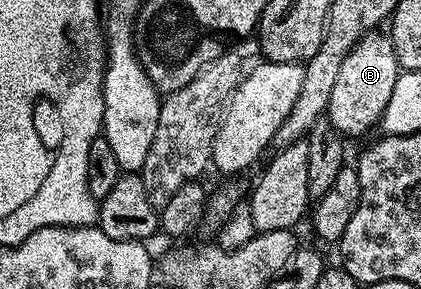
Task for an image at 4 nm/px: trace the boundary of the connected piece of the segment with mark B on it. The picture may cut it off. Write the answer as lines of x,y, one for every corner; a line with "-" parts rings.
380,30
364,33
359,42
342,58
338,78
334,81
334,90
330,93
326,119
348,138
360,136
371,128
375,129
386,110
386,102
390,102
390,93
394,91
394,82
401,71
394,46
387,35

